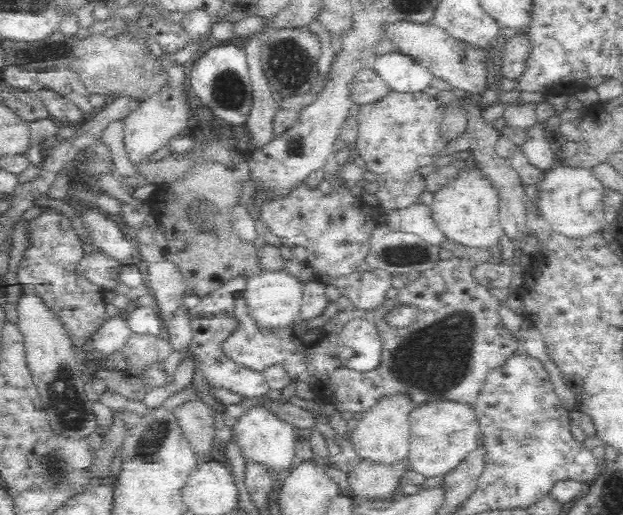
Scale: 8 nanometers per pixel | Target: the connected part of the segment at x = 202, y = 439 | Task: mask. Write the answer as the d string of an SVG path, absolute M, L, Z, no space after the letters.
M196 399L173 409L183 433L188 438L198 458L207 456L214 446L216 410Z

